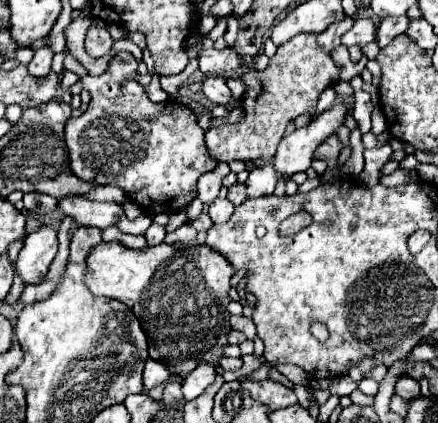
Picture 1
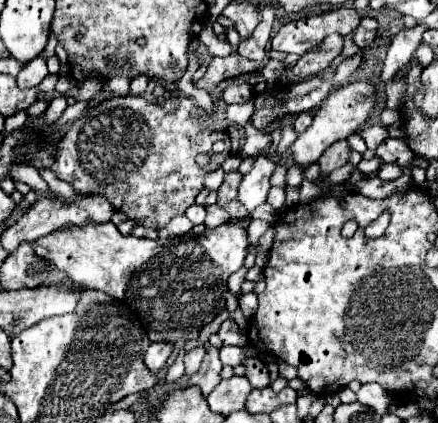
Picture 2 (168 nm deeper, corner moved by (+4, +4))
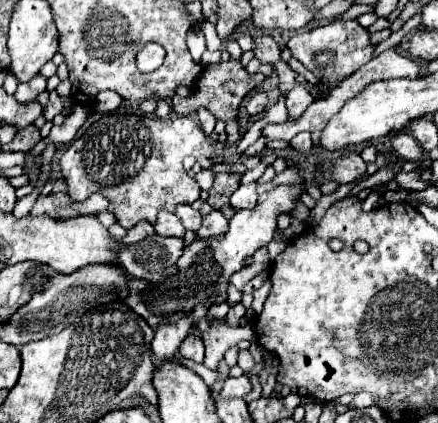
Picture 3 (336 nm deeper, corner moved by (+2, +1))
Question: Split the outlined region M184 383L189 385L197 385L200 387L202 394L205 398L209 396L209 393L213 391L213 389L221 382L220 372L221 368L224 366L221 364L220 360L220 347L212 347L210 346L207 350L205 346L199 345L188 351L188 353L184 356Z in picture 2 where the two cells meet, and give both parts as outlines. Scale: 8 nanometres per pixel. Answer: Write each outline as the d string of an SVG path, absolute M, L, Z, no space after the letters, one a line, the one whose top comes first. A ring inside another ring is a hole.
M199 345L188 351L188 353L184 356L184 365L185 365L185 372L184 372L184 379L187 379L190 375L197 372L203 359L206 354L205 346Z
M210 346L206 350L198 371L185 379L184 383L197 385L197 387L200 387L203 396L207 398L209 393L221 382L220 372L223 366L220 360L220 347Z

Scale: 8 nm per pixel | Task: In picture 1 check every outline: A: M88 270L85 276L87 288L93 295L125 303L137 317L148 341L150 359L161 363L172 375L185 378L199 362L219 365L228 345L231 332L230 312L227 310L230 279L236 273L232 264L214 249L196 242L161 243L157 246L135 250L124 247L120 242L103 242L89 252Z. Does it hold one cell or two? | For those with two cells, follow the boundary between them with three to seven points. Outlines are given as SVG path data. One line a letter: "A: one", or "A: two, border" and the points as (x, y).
A: one

